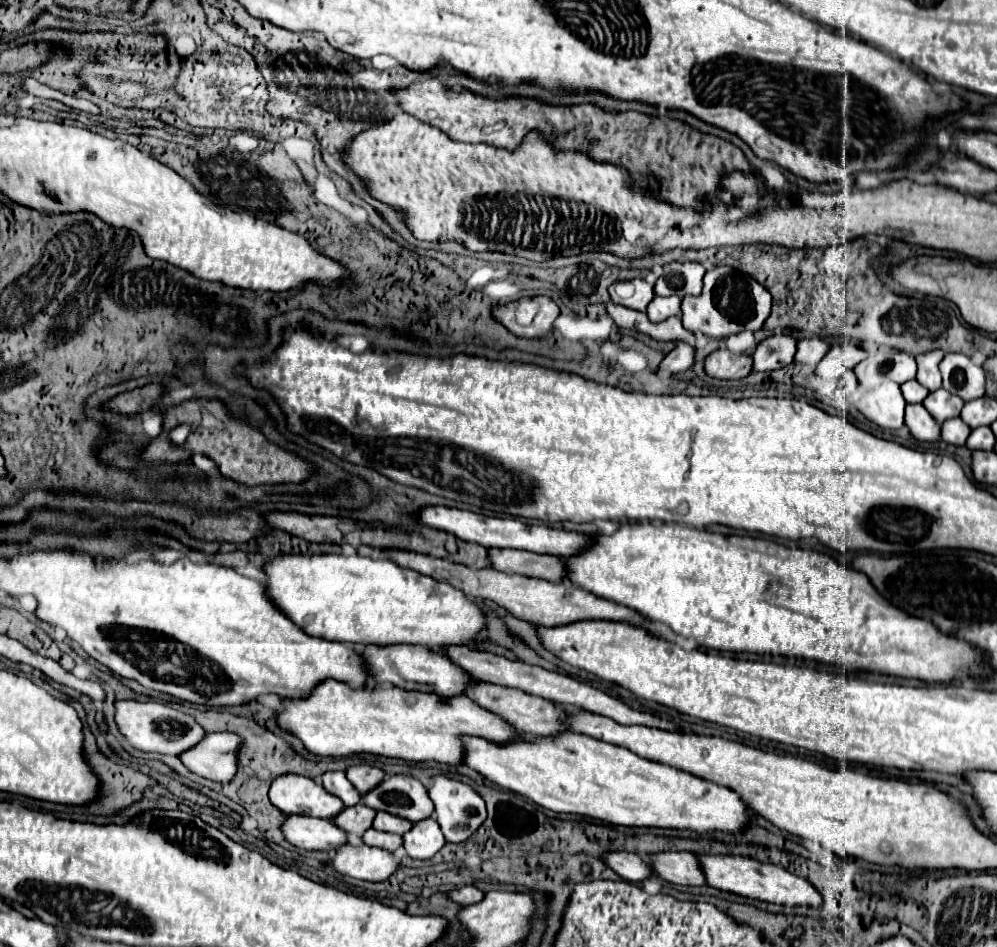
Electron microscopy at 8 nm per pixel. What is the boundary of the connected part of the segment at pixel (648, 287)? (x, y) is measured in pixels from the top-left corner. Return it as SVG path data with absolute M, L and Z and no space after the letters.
M634 278L634 280L620 282L620 284L612 286L610 288L610 296L612 296L612 302L614 304L620 304L620 306L626 306L626 308L632 308L632 310L646 312L648 302L656 294L654 294L654 286L652 284L648 284L646 280Z

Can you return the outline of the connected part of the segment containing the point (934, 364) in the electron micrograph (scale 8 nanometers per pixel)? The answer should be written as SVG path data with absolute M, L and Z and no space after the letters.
M934 350L934 352L926 352L926 354L916 356L916 362L918 362L916 380L920 380L930 392L934 392L942 386L942 376L938 370L938 364L942 362L942 358L944 358L942 350Z

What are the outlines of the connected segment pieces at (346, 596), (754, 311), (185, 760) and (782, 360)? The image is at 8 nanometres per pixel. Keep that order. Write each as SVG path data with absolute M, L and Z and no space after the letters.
M276 554L266 560L262 572L266 576L264 592L272 604L312 636L352 644L422 644L436 650L452 644L472 644L484 630L482 610L468 602L460 590L410 568L400 568L392 560L374 560L360 554Z
M716 266L704 276L702 296L686 296L682 300L682 324L690 332L702 332L712 338L728 338L742 330L760 330L770 316L772 296L748 274L742 274L730 266Z
M230 732L206 734L192 750L180 754L182 764L198 776L216 782L230 782L236 772L236 750L240 738Z
M770 336L762 340L752 354L752 372L768 372L788 366L796 354L796 340L790 336Z

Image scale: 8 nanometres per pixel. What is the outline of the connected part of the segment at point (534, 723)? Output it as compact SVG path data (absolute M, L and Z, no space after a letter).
M472 680L468 684L468 690L464 690L464 694L468 698L472 698L478 706L484 706L484 710L492 710L492 714L500 714L500 718L504 718L510 726L516 726L516 730L520 730L520 732L534 734L534 736L548 736L548 734L558 734L558 732L566 730L562 726L564 710L558 708L554 702L544 700L540 696L532 696L532 694L520 692L520 690L496 686L496 684L482 682L482 680Z

